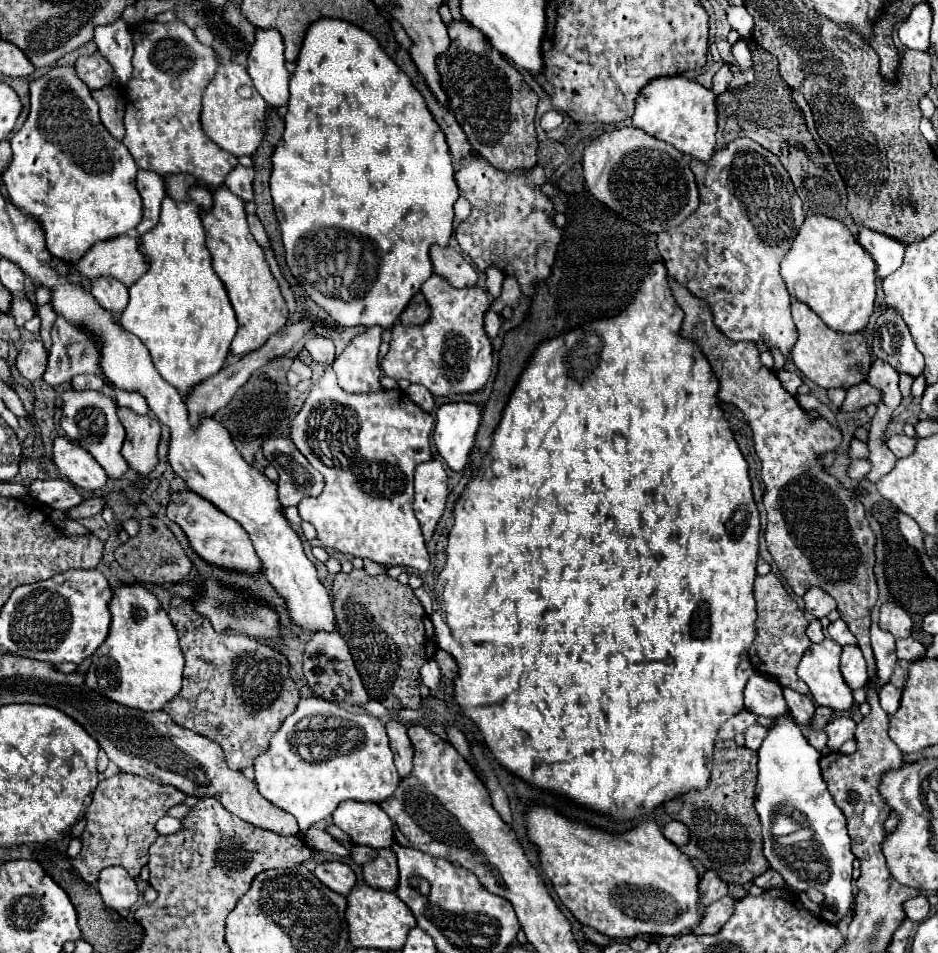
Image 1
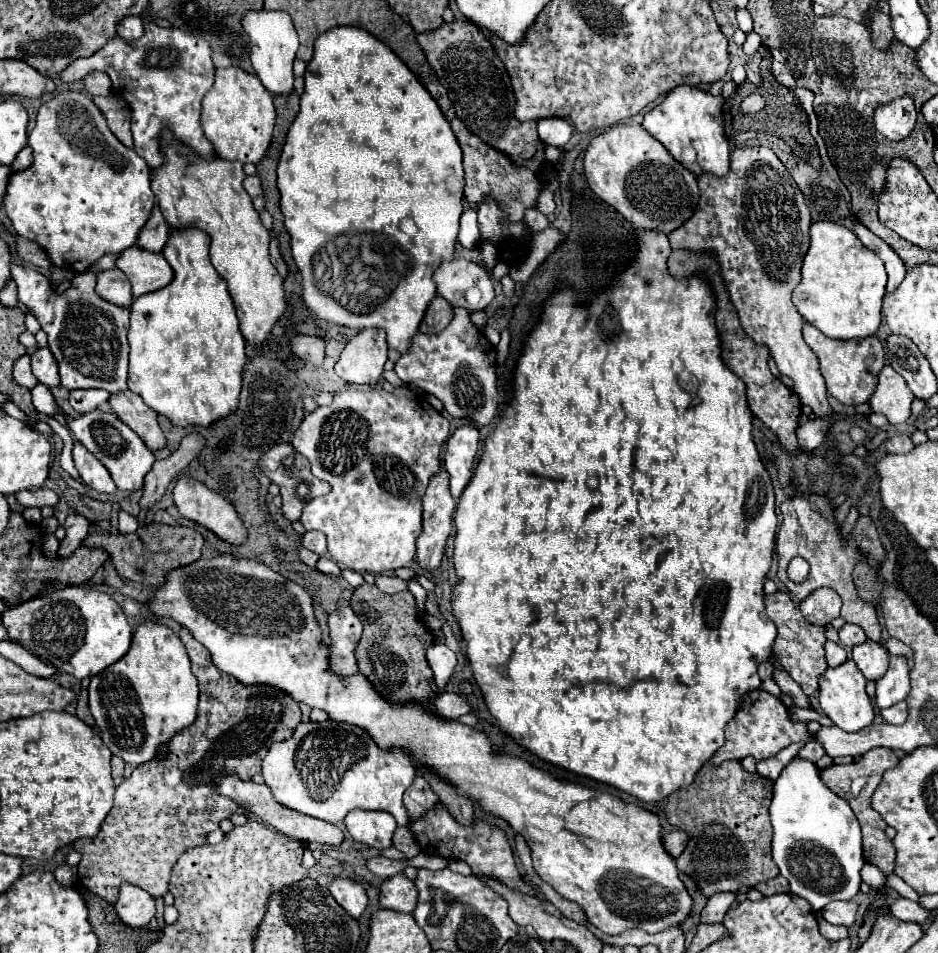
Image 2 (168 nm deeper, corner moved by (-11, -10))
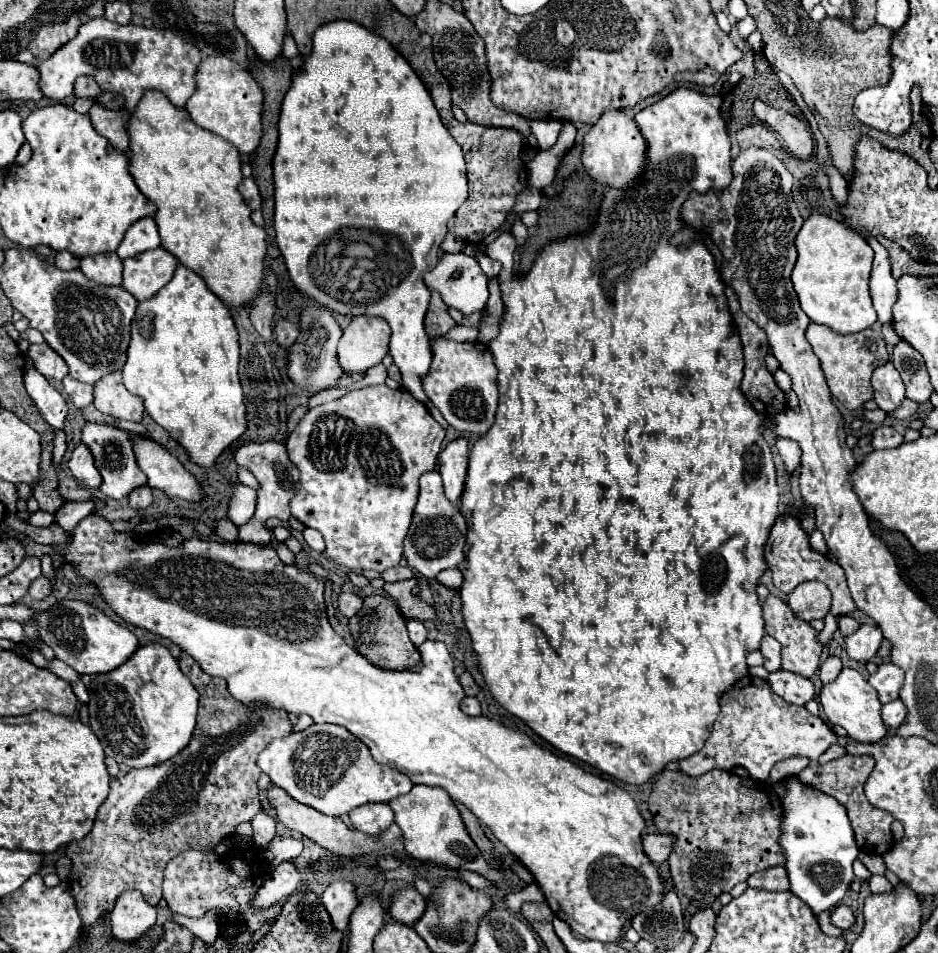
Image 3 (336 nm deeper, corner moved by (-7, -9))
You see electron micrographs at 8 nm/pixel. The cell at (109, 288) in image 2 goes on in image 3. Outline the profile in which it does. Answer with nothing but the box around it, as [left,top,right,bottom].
[81,252,121,286]

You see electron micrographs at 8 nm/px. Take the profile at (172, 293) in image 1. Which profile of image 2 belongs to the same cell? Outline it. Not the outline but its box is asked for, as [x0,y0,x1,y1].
[129,227,247,427]

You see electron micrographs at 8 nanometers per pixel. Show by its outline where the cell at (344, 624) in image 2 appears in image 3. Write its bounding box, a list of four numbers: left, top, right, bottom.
[339,592,363,618]

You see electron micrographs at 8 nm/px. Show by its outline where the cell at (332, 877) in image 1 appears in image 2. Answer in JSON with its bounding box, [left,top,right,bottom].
[329,877,367,917]

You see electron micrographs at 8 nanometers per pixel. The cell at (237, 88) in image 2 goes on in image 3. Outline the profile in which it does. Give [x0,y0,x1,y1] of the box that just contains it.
[185,54,263,154]

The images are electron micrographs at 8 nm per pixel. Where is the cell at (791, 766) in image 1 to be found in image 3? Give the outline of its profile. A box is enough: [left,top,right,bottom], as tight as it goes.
[781,778,859,914]

